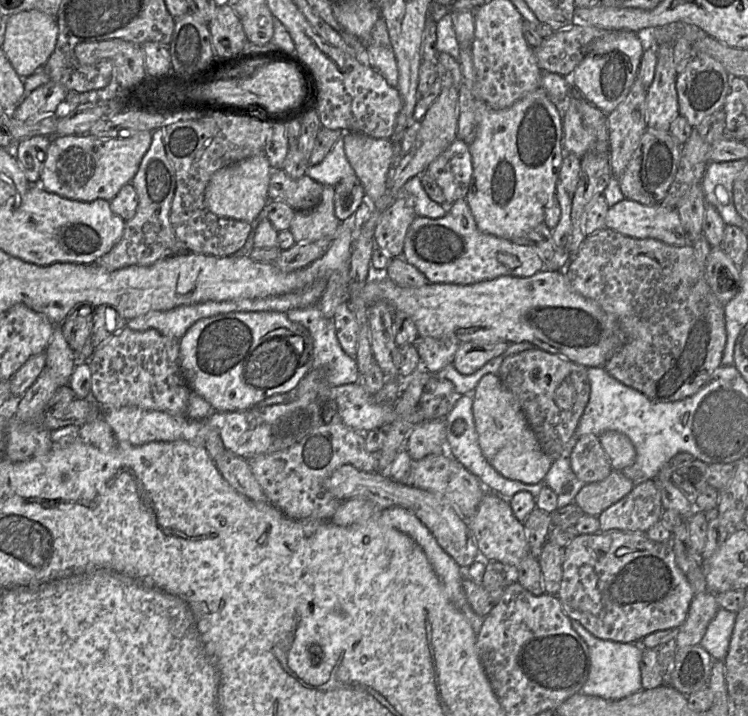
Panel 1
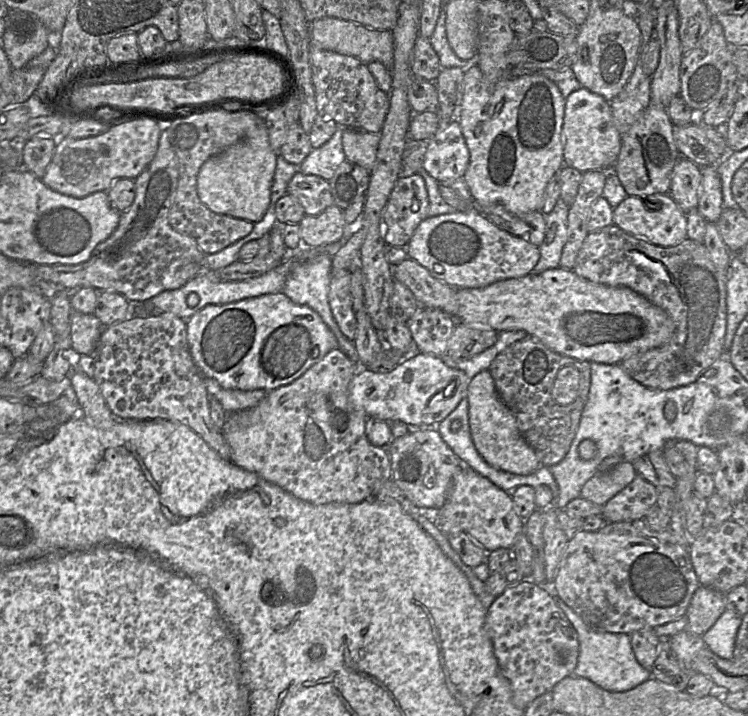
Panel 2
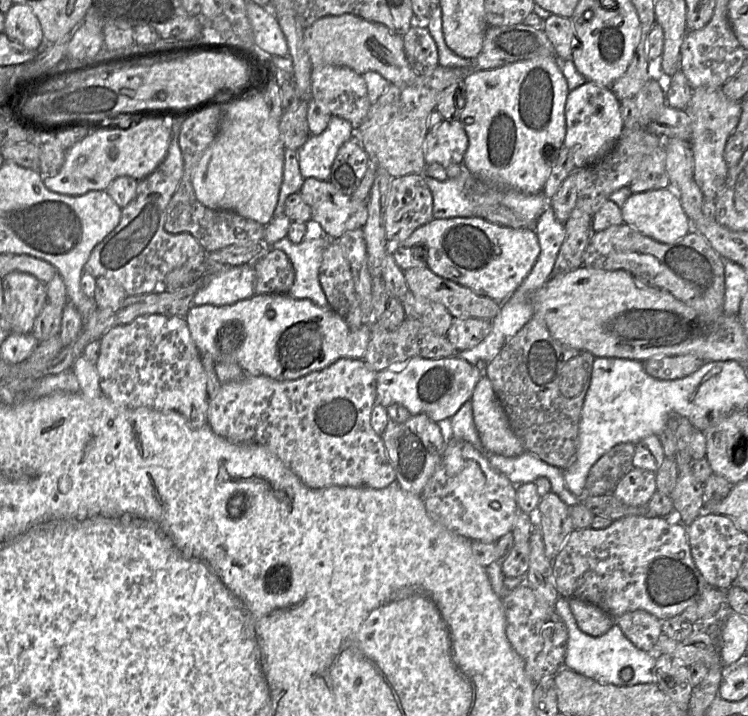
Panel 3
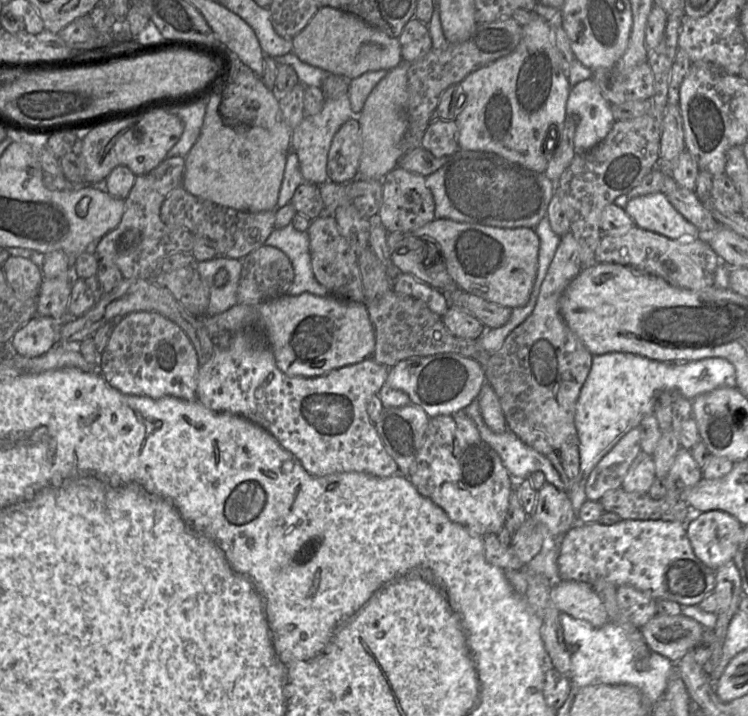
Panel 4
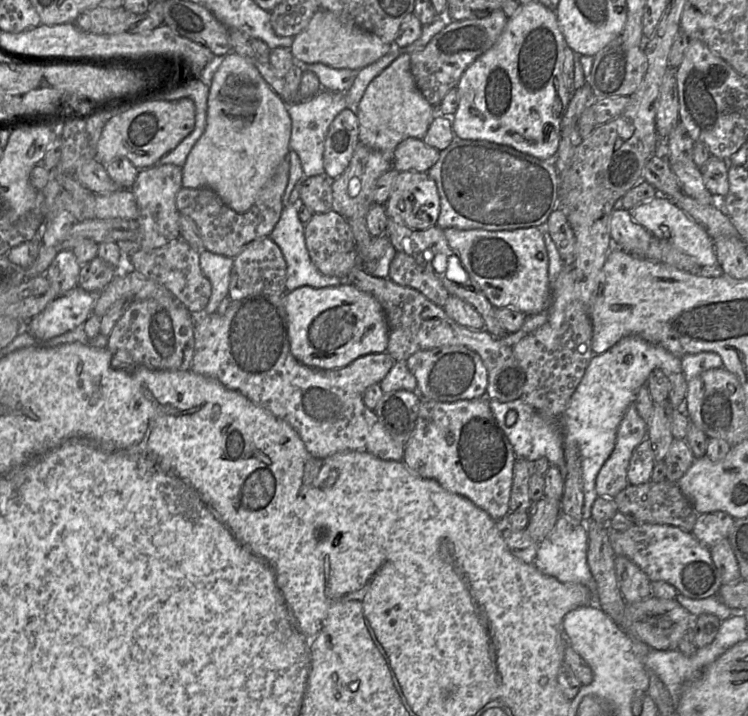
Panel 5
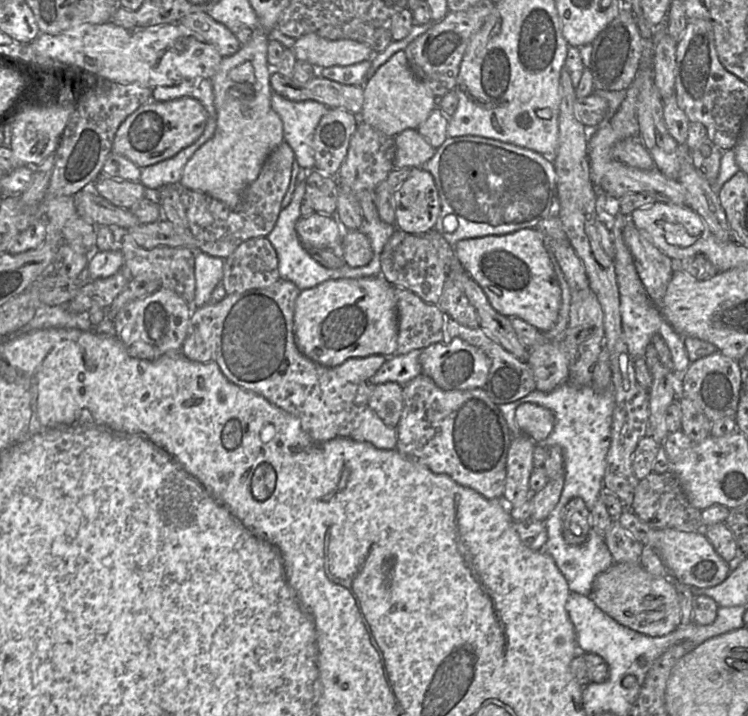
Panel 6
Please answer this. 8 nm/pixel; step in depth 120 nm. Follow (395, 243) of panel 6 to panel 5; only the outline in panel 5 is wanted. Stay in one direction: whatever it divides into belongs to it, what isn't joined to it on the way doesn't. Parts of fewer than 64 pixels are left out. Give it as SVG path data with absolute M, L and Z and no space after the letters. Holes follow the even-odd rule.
M396 252L389 267L388 278L398 285L417 290L433 304L442 308L449 298L449 293L438 277L436 277L435 270L434 272L427 271L425 267L418 264L413 257L403 252Z

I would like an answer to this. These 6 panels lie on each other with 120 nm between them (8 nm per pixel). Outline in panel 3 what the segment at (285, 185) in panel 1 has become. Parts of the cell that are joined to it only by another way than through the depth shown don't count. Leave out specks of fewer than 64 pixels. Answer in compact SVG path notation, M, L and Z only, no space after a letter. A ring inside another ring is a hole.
M306 178L300 190L304 202L311 208L312 220L323 230L324 219L344 220L346 231L363 228L368 218L366 201L356 201L339 192L330 180Z

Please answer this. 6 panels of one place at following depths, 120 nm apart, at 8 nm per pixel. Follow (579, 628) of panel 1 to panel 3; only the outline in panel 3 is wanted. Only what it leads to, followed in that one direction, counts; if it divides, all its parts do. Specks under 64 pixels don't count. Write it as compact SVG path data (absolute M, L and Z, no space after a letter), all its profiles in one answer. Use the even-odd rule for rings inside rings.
M560 597L554 606L557 617L564 623L568 633L567 651L564 667L581 675L591 677L601 683L614 684L616 686L634 686L638 684L657 684L654 675L656 653L647 652L637 648L622 632L620 627L614 624L604 635L593 637L582 632L570 610L568 599ZM629 667L633 670L631 680L625 682L620 673L622 669Z

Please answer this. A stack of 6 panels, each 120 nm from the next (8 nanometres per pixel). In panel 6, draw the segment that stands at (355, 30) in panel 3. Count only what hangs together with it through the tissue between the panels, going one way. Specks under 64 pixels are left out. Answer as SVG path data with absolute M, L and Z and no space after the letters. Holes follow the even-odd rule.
M308 33L297 38L292 47L297 60L310 63L316 68L327 68L331 66L348 66L371 60L375 52L370 46L351 39L329 40L315 33Z

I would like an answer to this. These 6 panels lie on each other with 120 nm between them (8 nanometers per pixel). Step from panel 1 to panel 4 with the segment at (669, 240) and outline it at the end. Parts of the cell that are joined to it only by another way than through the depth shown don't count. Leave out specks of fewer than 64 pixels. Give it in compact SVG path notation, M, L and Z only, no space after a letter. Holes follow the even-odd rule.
M662 192L632 198L624 210L636 226L669 239L701 238L699 230L673 207Z

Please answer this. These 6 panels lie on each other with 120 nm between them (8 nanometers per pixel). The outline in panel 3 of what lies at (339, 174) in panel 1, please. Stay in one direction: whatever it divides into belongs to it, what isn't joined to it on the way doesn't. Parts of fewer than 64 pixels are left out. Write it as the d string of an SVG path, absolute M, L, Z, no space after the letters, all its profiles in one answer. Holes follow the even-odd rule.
M332 116L327 128L319 135L310 135L297 150L299 168L304 179L330 179L331 168L340 147L354 136L352 124Z

